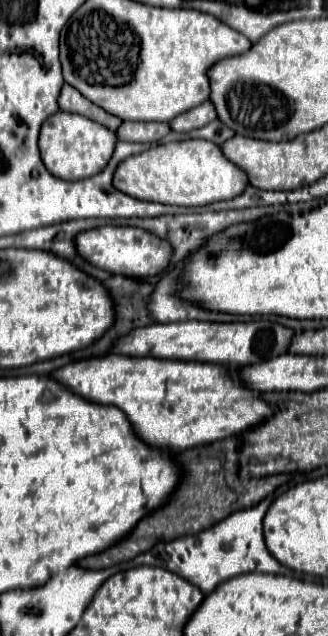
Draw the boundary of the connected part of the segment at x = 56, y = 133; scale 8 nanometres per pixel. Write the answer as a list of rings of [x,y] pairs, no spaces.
[[[59,111],[51,115],[43,123],[39,135],[39,149],[45,167],[49,169],[49,173],[65,181],[77,181],[97,175],[109,163],[115,145],[117,145],[117,133],[109,131],[107,127],[101,127],[99,123],[93,123],[93,119],[89,117],[73,115],[67,111]]]

